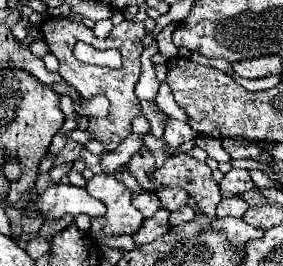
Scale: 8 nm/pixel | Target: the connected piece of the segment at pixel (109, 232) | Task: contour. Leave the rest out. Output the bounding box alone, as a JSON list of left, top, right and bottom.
[85,174,143,242]

